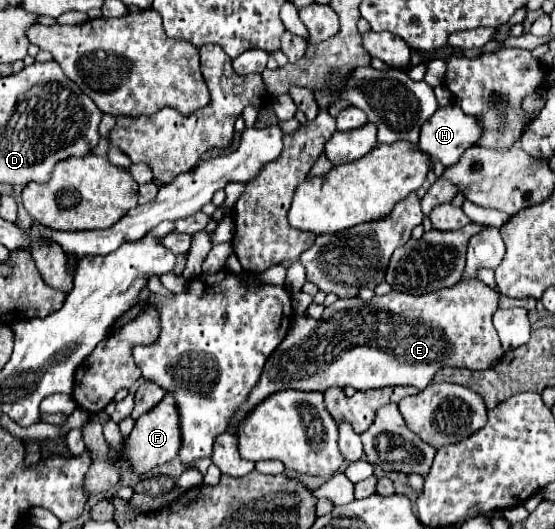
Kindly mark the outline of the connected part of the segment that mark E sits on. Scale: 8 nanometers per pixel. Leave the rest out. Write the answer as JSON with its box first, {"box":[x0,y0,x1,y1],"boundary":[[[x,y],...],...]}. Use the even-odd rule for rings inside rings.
{"box":[232,278,504,426],"boundary":[[[468,278],[460,280],[456,286],[436,290],[424,296],[390,292],[384,296],[374,296],[370,304],[358,298],[342,298],[328,306],[318,320],[308,316],[296,316],[282,344],[268,358],[258,386],[252,390],[246,404],[238,408],[232,426],[236,426],[266,396],[284,388],[324,392],[328,386],[354,386],[356,390],[384,386],[416,386],[418,390],[424,390],[432,382],[434,374],[446,366],[488,370],[504,354],[500,338],[492,326],[492,312],[498,308],[498,300],[500,292],[496,288],[490,288],[476,278]]]}

